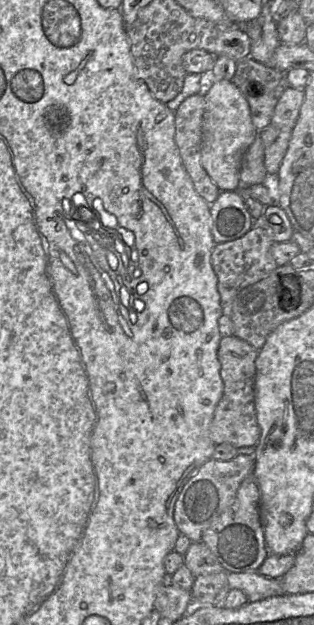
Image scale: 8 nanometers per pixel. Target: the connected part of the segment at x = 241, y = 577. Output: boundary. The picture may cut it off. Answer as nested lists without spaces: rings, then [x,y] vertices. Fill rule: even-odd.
[[[257,571],[228,573],[230,589],[239,589],[248,597],[248,601],[255,602],[279,594],[287,594],[282,590],[281,579],[274,579],[260,575]]]

